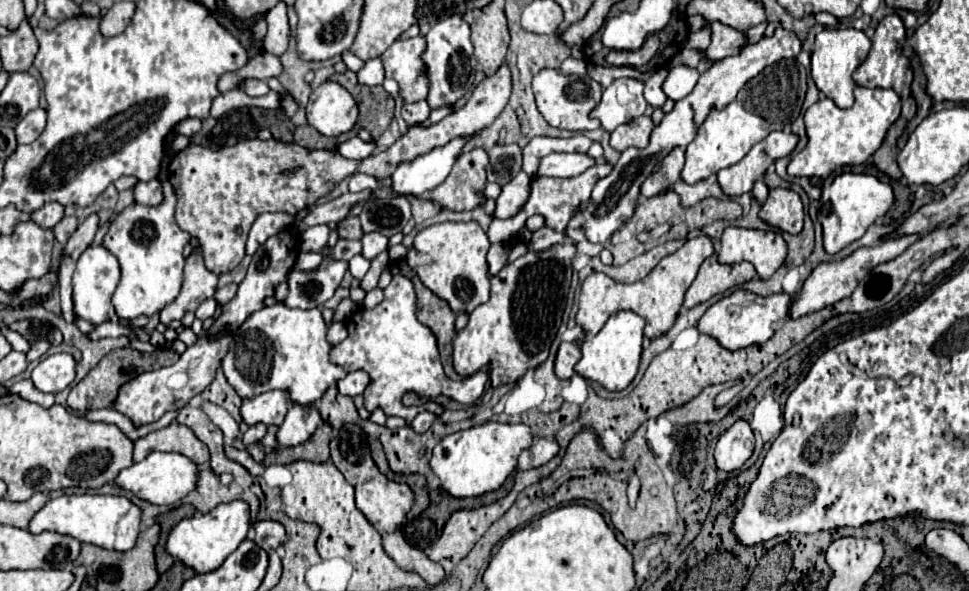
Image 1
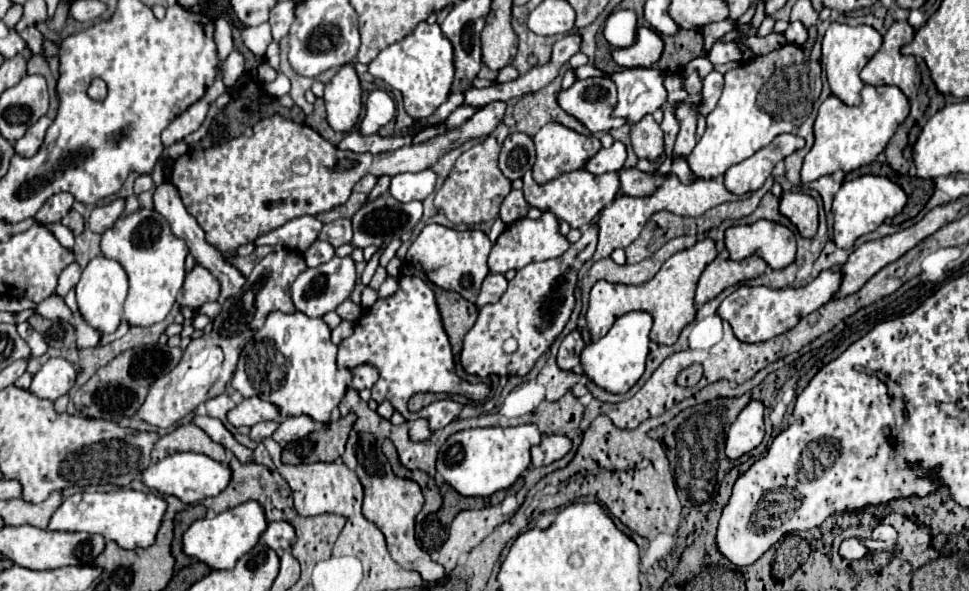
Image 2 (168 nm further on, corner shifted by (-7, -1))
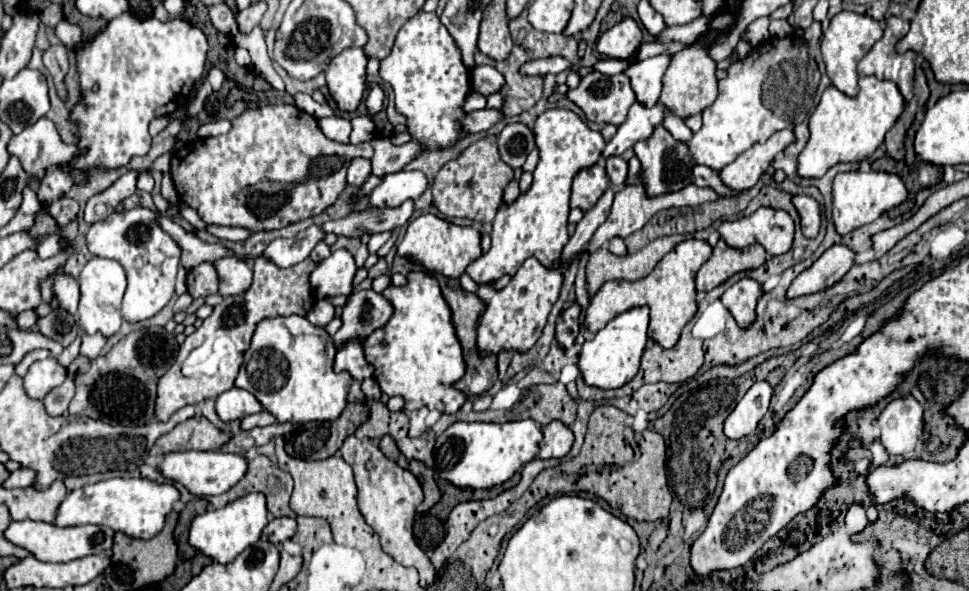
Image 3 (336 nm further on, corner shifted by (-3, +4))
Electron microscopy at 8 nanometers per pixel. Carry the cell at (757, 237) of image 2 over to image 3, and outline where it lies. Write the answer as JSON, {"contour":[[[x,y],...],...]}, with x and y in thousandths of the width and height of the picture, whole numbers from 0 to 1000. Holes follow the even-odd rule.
{"contour":[[[786,349],[772,369],[745,376],[741,393],[755,420],[768,420],[782,409],[793,430],[805,433],[817,416],[819,372],[811,355]]]}

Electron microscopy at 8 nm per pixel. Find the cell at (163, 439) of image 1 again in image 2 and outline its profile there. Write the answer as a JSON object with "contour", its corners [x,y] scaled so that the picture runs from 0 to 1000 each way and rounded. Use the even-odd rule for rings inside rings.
{"contour":[[[200,716],[186,719],[178,733],[165,739],[157,760],[157,783],[163,783],[165,777],[169,777],[178,766],[184,766],[184,763],[202,763],[202,766],[219,773],[221,780],[231,783],[231,756],[221,750]]]}

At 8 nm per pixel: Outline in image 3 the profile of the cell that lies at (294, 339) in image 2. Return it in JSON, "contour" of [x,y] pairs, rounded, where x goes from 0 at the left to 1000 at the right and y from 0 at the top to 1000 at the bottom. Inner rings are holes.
{"contour":[[[285,535],[285,538],[275,538],[266,548],[260,582],[252,599],[252,633],[246,633],[244,653],[260,663],[266,680],[281,697],[287,714],[301,714],[301,717],[316,717],[322,711],[347,711],[353,694],[357,690],[357,670],[363,650],[363,636],[353,629],[347,633],[343,626],[345,613],[345,579],[338,569],[334,555],[322,552],[314,535]]]}

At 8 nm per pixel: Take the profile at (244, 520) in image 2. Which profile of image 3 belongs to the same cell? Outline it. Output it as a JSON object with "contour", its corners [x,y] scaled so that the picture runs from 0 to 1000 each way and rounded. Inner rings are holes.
{"contour":[[[260,832],[256,839],[250,839],[231,860],[215,863],[198,880],[196,890],[196,924],[211,934],[219,948],[227,954],[237,954],[248,934],[252,934],[256,924],[264,920],[272,890],[277,887],[277,863],[275,863],[275,839],[268,832]]]}

